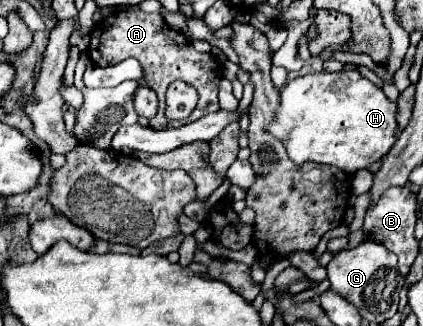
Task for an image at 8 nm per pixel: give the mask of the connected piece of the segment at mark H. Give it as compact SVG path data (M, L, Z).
M341 70L341 72L317 72L305 74L289 80L281 90L281 106L277 110L275 122L267 126L267 130L285 142L289 158L295 164L317 162L329 164L335 168L353 174L359 168L367 168L379 162L397 140L397 104L391 102L379 86L363 78L357 70Z

